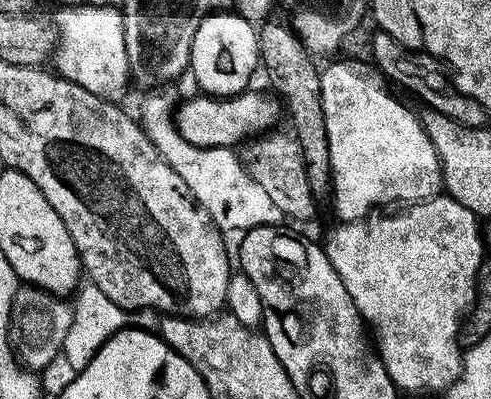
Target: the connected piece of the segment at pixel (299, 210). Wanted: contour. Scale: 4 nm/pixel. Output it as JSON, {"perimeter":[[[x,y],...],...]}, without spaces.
{"perimeter":[[[269,131],[259,138],[252,138],[239,149],[238,155],[245,170],[270,194],[274,206],[278,206],[289,217],[308,216],[312,212],[314,197],[310,190],[310,182],[306,178],[306,162],[302,158],[302,146],[298,146],[296,137],[287,131]]]}

